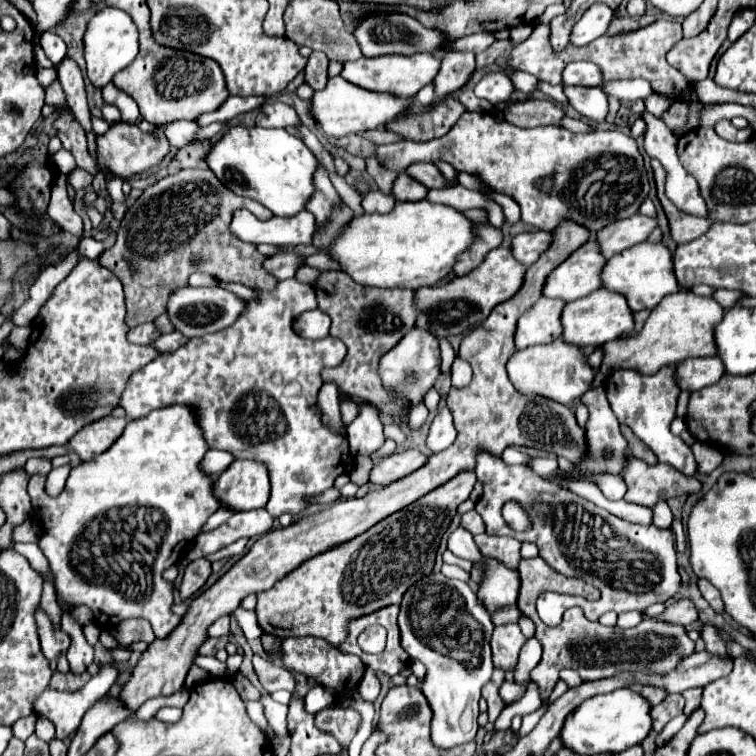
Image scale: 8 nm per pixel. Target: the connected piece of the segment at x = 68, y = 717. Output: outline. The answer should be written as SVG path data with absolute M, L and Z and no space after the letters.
M107 663L107 665L103 665L103 667L99 669L99 673L97 673L83 689L79 689L79 691L75 691L75 693L59 693L59 691L47 687L47 689L33 701L33 711L35 711L37 715L47 717L47 719L55 725L55 737L57 737L57 739L67 739L71 733L75 733L75 731L79 729L85 711L87 711L89 707L93 707L101 697L108 693L109 687L115 683L117 675L119 675L117 665L115 665L115 663Z

